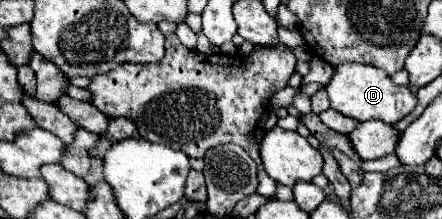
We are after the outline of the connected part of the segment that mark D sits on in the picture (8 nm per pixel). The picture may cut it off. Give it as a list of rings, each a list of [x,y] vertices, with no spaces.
[[[346,62],[336,66],[336,72],[330,84],[326,86],[326,92],[330,96],[330,108],[358,122],[378,118],[386,124],[396,124],[404,116],[408,116],[418,104],[416,94],[408,86],[396,86],[386,72],[380,72],[380,68],[368,64],[356,64],[356,62]]]

